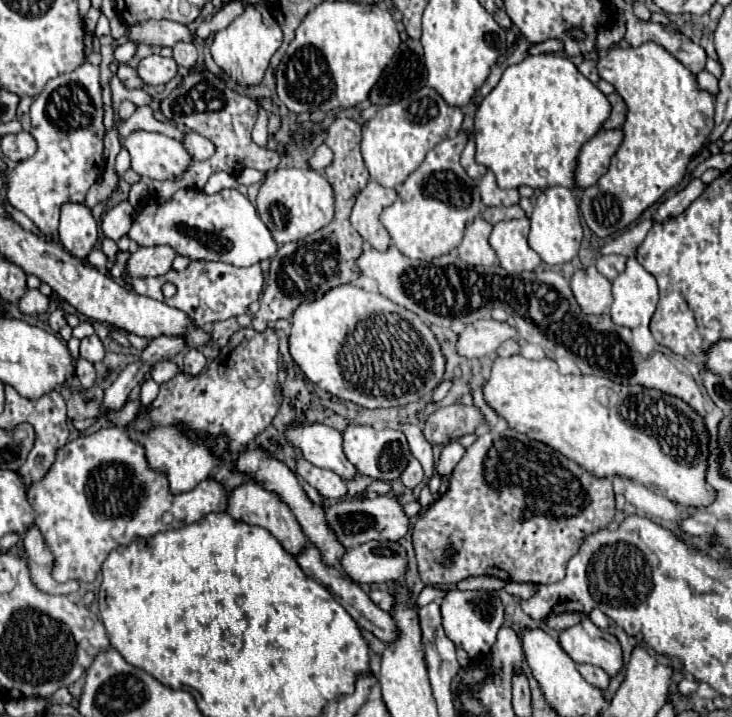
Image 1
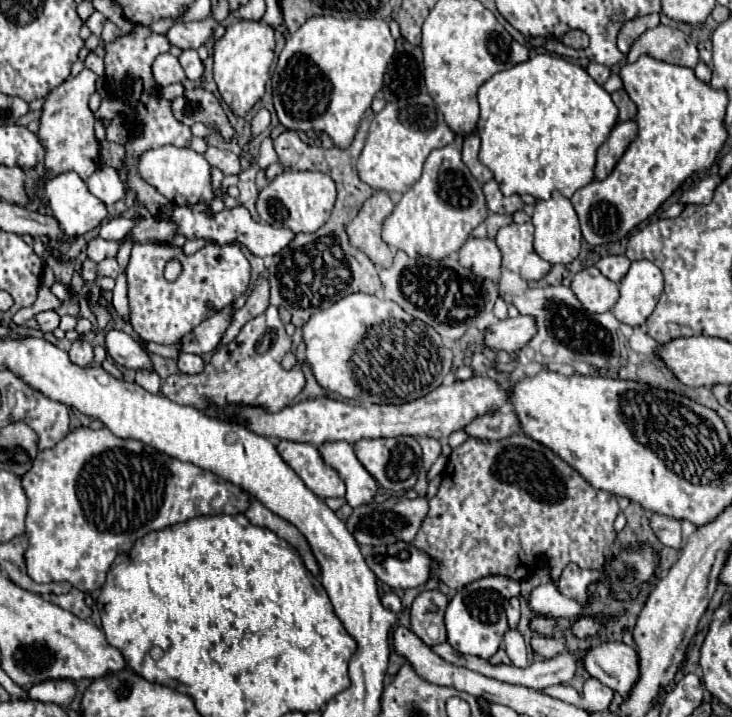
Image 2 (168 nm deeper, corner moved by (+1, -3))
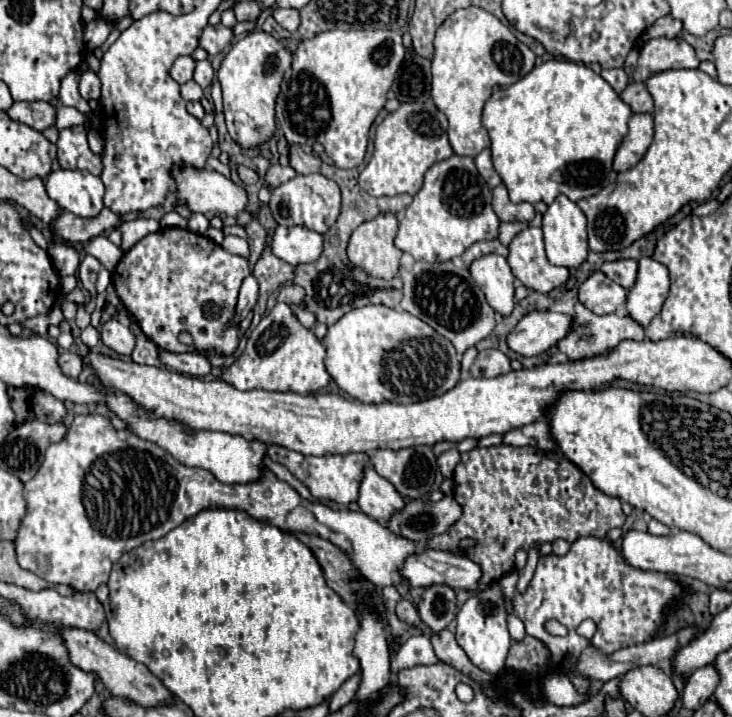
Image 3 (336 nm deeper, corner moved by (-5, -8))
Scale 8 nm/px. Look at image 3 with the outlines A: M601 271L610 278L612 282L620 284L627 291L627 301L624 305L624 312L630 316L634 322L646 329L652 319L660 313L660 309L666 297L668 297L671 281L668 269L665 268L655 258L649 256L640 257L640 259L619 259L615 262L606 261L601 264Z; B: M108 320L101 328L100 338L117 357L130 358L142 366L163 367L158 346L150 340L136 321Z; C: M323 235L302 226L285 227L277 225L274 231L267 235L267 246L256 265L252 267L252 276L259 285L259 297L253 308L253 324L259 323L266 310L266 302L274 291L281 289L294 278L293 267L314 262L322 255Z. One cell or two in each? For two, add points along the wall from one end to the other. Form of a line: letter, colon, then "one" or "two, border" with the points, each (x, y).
A: two, border (638, 261), (635, 280), (628, 291)
B: two, border (128, 323), (128, 327), (132, 331), (135, 340), (129, 357)
C: two, border (270, 234), (270, 243), (268, 245), (270, 250), (277, 257), (284, 259), (293, 266)

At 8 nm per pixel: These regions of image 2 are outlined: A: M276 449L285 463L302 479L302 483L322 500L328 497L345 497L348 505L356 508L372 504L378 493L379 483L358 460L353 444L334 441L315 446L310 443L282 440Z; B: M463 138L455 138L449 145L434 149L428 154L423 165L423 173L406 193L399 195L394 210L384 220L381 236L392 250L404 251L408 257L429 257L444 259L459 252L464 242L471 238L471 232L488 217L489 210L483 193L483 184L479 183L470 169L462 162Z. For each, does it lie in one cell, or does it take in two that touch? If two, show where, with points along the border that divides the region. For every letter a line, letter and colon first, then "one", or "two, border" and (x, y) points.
A: two, border (318, 446), (317, 449), (321, 457), (343, 480), (346, 487), (345, 496)
B: one

